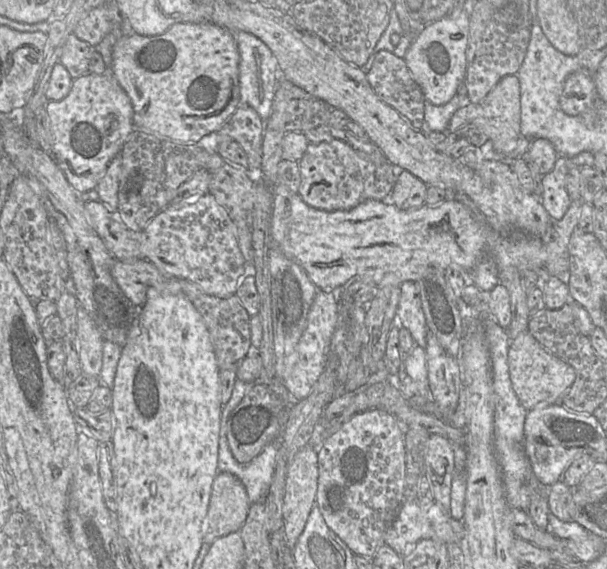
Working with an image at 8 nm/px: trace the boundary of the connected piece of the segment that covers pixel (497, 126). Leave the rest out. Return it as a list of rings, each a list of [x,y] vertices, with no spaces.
[[[507,75],[479,103],[469,103],[459,108],[449,121],[447,133],[454,132],[467,124],[473,124],[487,136],[498,154],[508,154],[516,149],[517,139],[521,137],[520,116],[519,79],[516,75]]]

